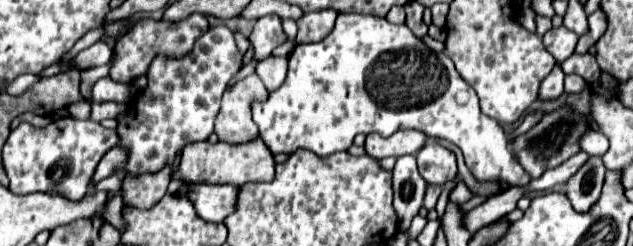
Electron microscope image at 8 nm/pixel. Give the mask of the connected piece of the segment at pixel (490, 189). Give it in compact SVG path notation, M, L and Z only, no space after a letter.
M436 138L435 141L445 148L452 150L456 154L459 175L470 190L472 190L476 195L491 197L502 192L496 182L482 183L475 179L473 174L466 166L463 154L457 146L444 139Z

